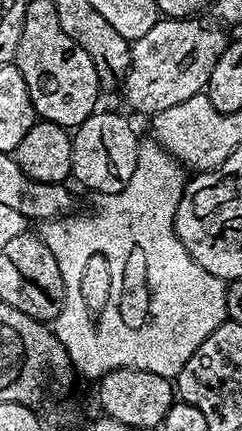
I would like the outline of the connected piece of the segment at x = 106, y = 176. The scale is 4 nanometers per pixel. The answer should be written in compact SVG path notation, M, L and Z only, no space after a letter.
M97 110L71 133L71 138L73 181L77 180L82 187L100 196L118 194L130 182L130 174L134 174L138 163L141 141L136 140L136 132L126 117Z

